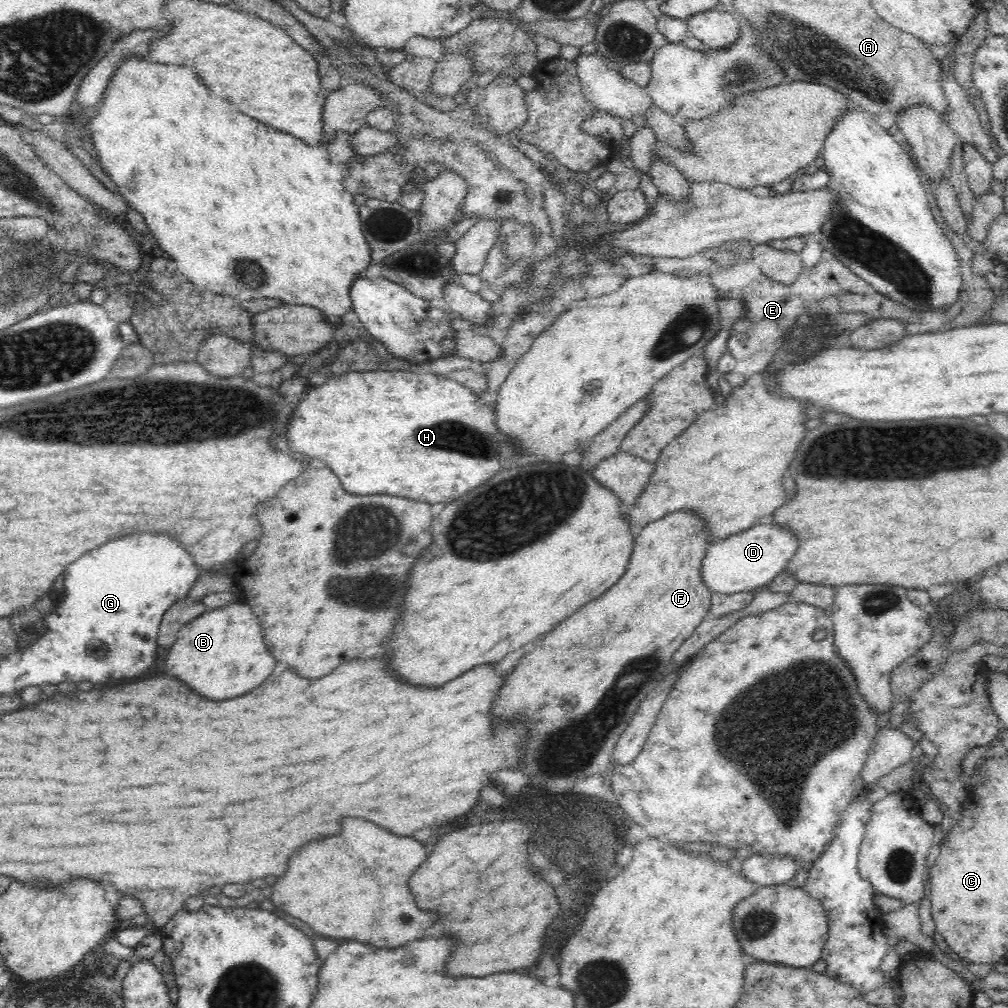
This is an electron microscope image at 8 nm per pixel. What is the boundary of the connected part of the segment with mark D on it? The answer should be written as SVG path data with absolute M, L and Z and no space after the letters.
M771 519L762 520L748 530L712 542L704 554L700 577L712 594L766 589L769 582L786 569L790 558L798 550L798 544L800 541L790 528L780 527L778 523L772 523Z

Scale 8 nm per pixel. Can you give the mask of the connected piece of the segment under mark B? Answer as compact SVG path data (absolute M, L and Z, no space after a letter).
M244 601L208 609L180 627L178 642L169 648L166 670L208 700L242 696L260 686L274 670L276 658L264 641L264 628Z

